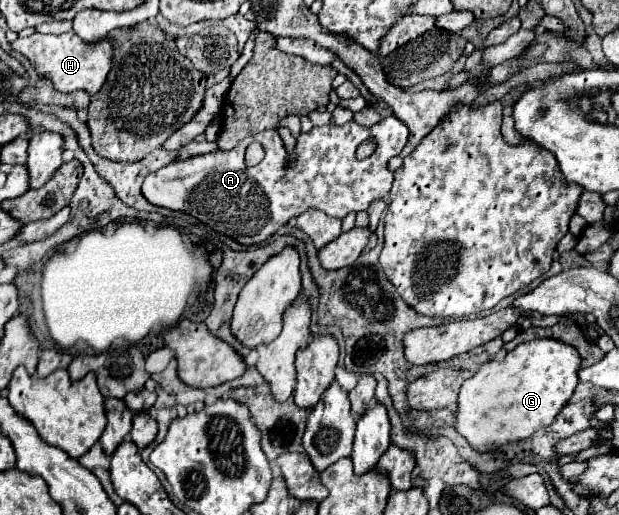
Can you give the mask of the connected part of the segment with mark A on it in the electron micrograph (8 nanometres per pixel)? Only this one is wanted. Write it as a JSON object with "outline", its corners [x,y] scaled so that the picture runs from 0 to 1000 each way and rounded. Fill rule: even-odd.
{"outline":[[[637,223],[611,235],[604,247],[591,250],[572,235],[562,235],[559,243],[549,247],[504,247],[504,254],[498,258],[485,258],[478,270],[478,285],[475,285],[475,305],[465,301],[449,254],[420,254],[410,262],[401,262],[397,270],[391,270],[378,289],[372,293],[342,293],[333,301],[317,301],[307,309],[291,309],[281,313],[262,328],[255,328],[252,336],[242,336],[233,348],[229,359],[229,375],[233,383],[246,394],[246,398],[258,398],[258,402],[271,402],[271,406],[284,406],[284,410],[300,410],[310,421],[317,421],[320,429],[339,437],[342,445],[394,472],[394,476],[407,476],[407,472],[423,472],[426,464],[433,464],[439,452],[449,449],[452,437],[459,437],[462,429],[468,429],[472,421],[481,421],[485,414],[491,414],[501,402],[511,402],[536,421],[556,425],[565,410],[585,410],[595,406],[598,390],[604,386],[620,386],[633,363],[633,332],[627,332],[624,317],[630,305],[646,301],[646,293],[653,289],[659,274],[659,247]],[[595,266],[604,266],[611,278],[611,289],[604,293],[604,301],[598,301],[595,309],[578,313],[575,309],[575,285],[591,274]],[[417,274],[426,285],[426,309],[414,320],[414,324],[401,324],[394,297],[397,285]]]}

